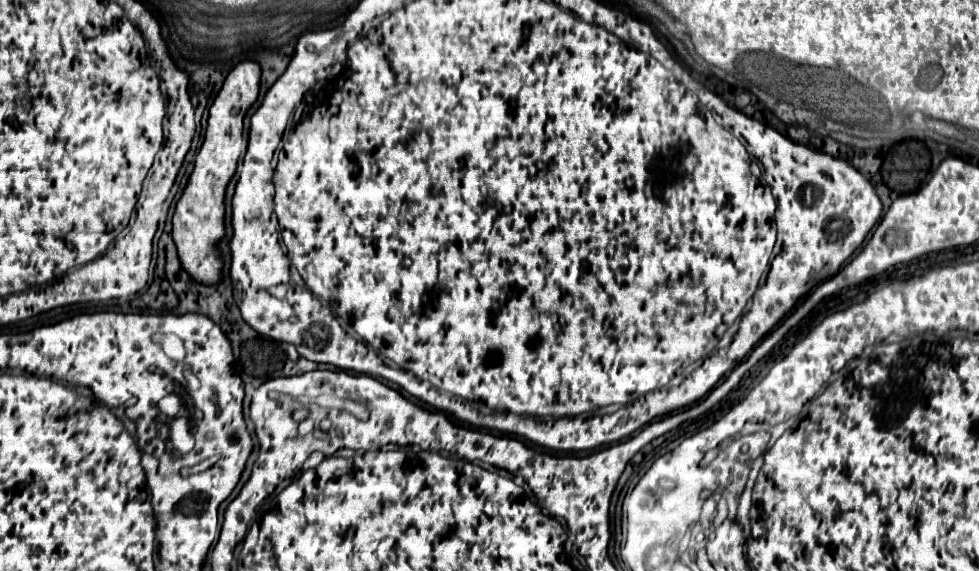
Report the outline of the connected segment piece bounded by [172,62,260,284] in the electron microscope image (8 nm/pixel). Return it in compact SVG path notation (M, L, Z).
M240 62L224 80L222 90L210 106L204 144L196 156L194 170L176 204L172 218L172 238L178 248L184 270L198 282L218 282L222 262L214 250L216 242L224 236L224 192L236 172L236 162L242 152L242 120L254 104L260 88L260 66L256 62Z

